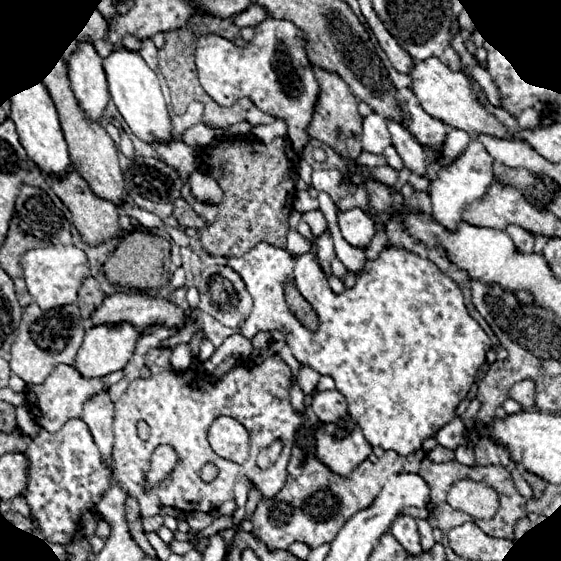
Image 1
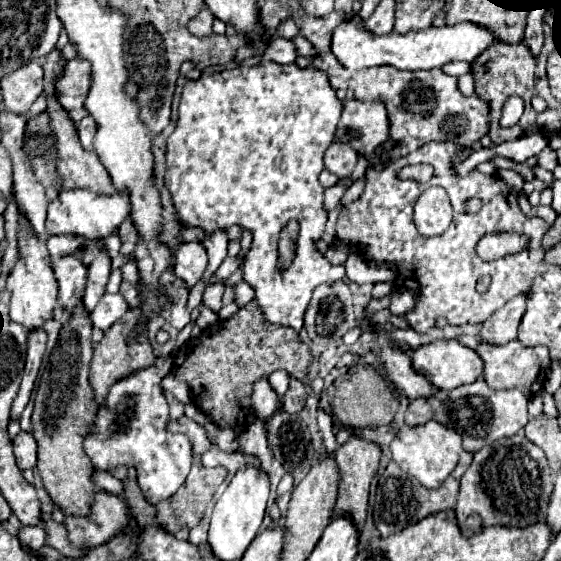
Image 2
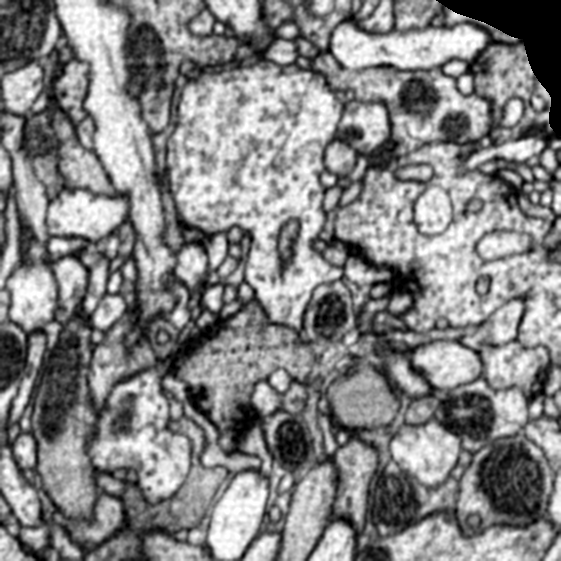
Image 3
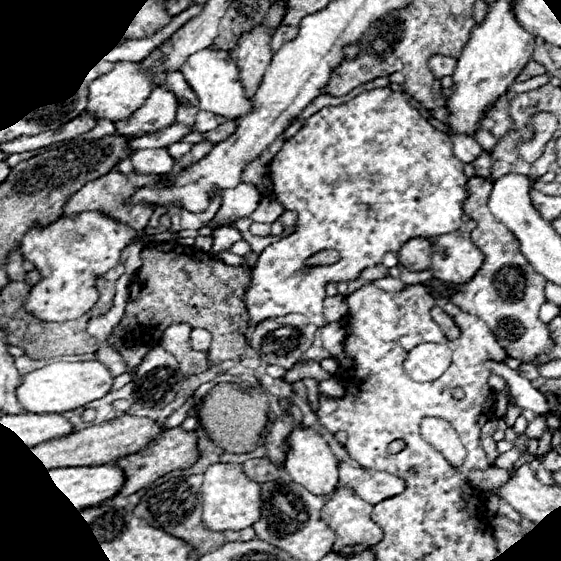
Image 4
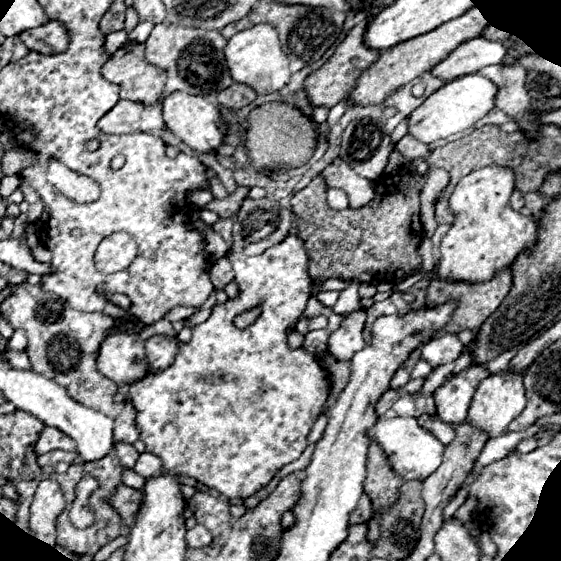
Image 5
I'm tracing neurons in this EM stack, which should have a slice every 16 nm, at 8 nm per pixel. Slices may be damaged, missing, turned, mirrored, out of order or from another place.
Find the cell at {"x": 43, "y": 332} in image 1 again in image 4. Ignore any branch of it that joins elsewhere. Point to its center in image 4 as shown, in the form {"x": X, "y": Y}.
{"x": 290, "y": 517}

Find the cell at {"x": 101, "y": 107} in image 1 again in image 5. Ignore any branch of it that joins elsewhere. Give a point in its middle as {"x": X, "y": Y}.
{"x": 467, "y": 57}

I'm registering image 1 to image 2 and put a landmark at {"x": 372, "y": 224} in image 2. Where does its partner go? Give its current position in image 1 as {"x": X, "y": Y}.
{"x": 261, "y": 386}

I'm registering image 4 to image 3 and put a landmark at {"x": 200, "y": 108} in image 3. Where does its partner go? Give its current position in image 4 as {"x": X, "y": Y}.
{"x": 372, "y": 113}

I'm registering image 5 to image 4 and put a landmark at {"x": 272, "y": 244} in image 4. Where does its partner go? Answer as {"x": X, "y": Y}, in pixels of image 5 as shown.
{"x": 300, "y": 313}

